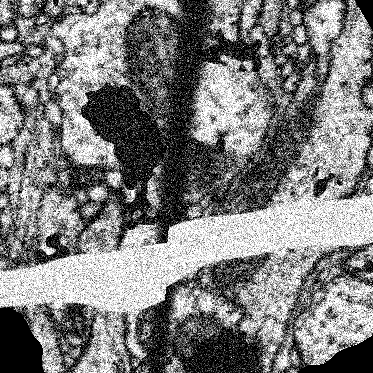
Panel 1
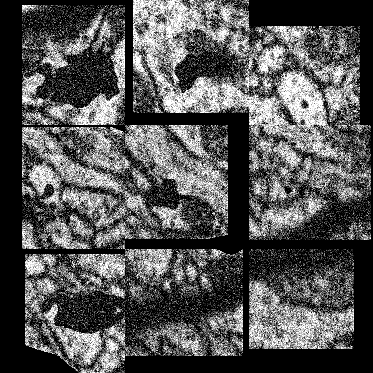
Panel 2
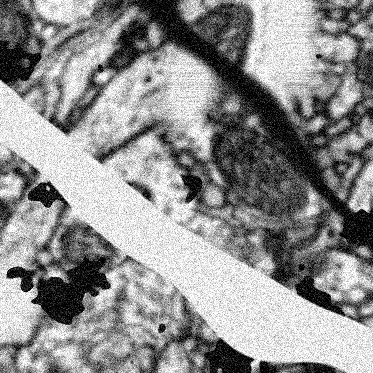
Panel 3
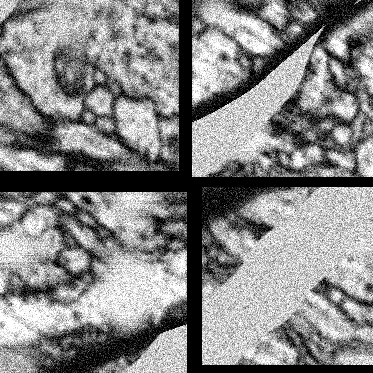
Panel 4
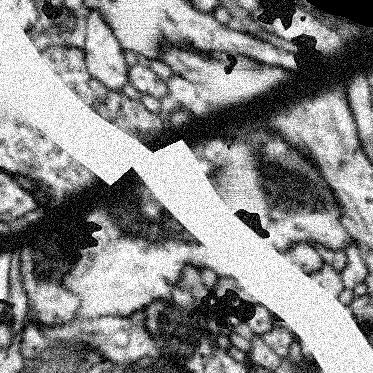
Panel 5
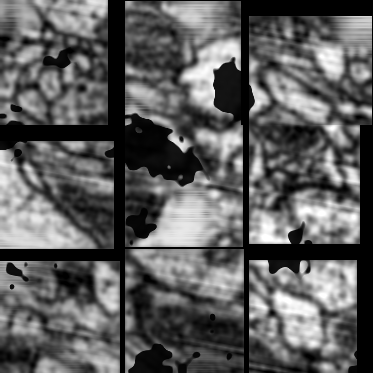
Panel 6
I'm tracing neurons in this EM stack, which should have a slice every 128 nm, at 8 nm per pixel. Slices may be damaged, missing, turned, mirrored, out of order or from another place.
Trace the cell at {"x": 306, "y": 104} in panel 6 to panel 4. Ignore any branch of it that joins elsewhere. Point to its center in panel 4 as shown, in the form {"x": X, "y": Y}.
{"x": 256, "y": 36}

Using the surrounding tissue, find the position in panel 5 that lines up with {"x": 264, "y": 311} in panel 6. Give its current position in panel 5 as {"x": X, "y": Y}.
{"x": 138, "y": 76}

